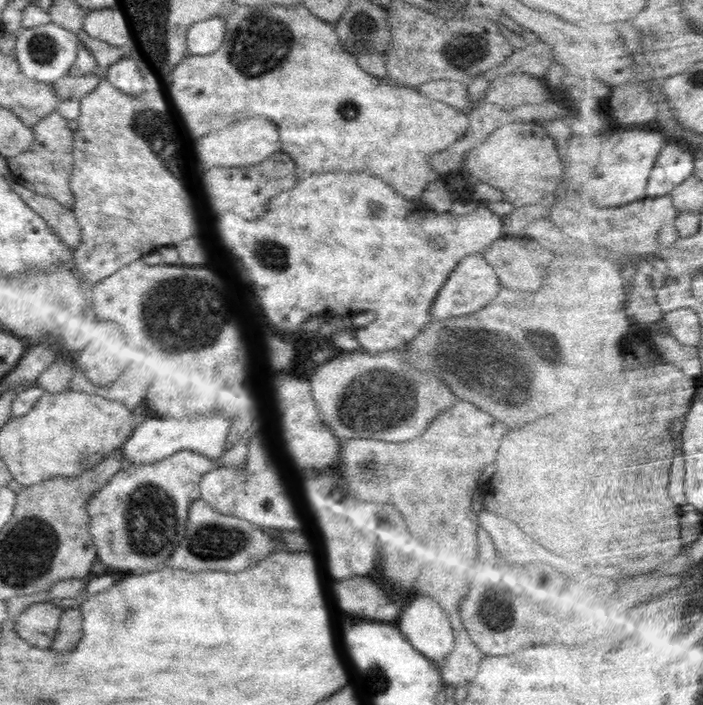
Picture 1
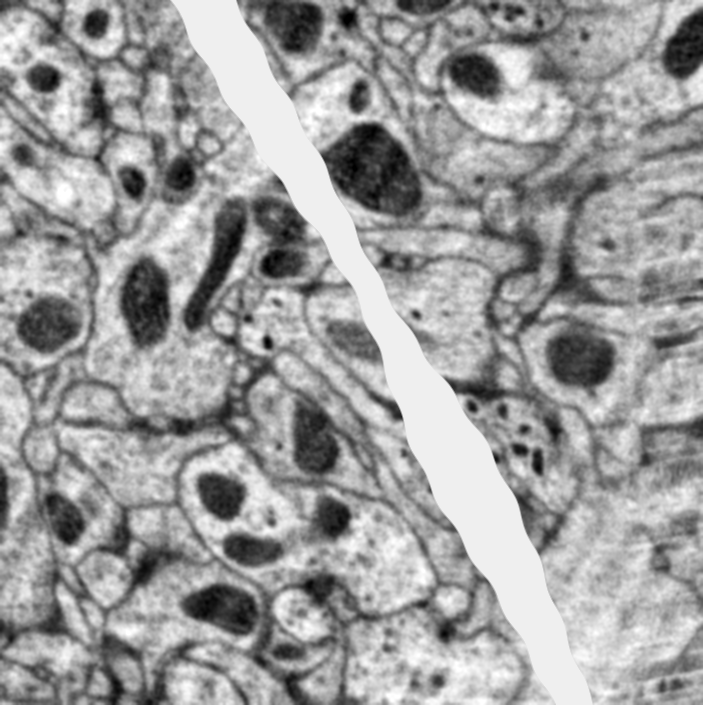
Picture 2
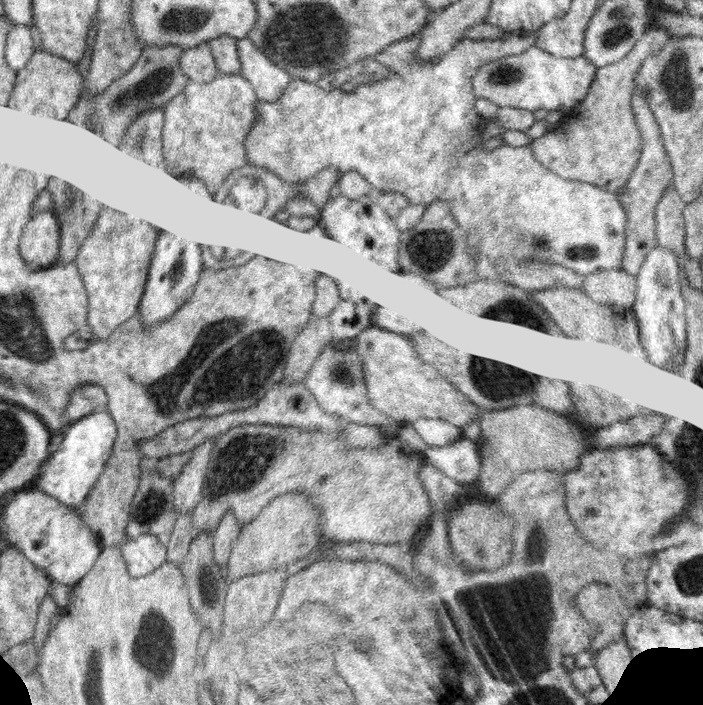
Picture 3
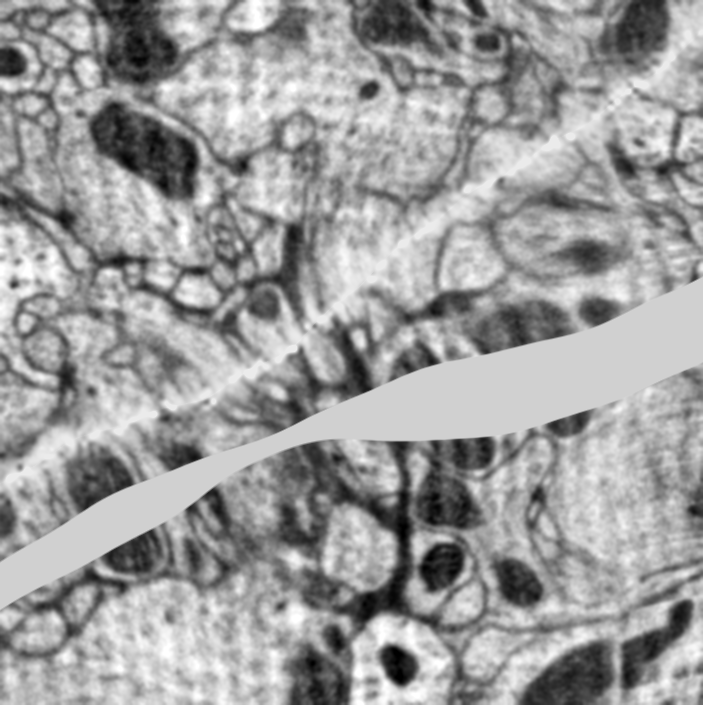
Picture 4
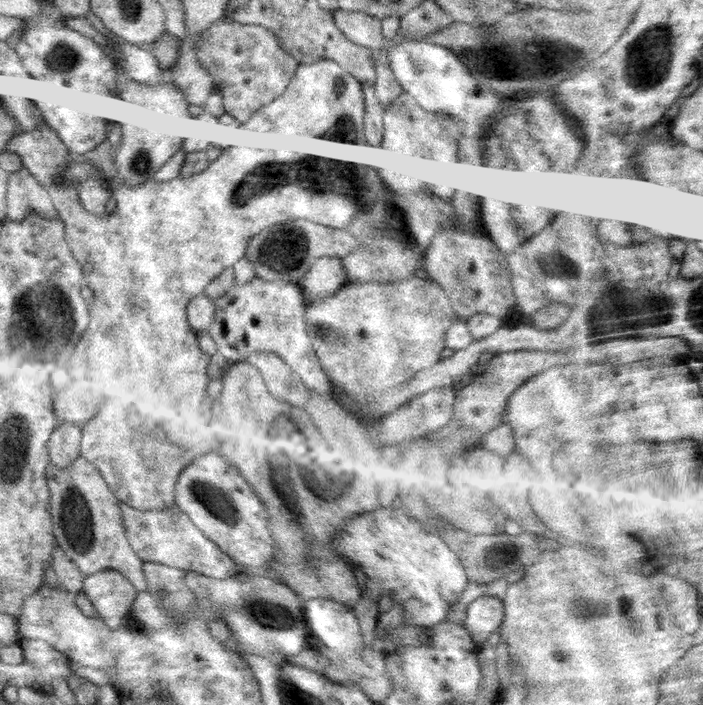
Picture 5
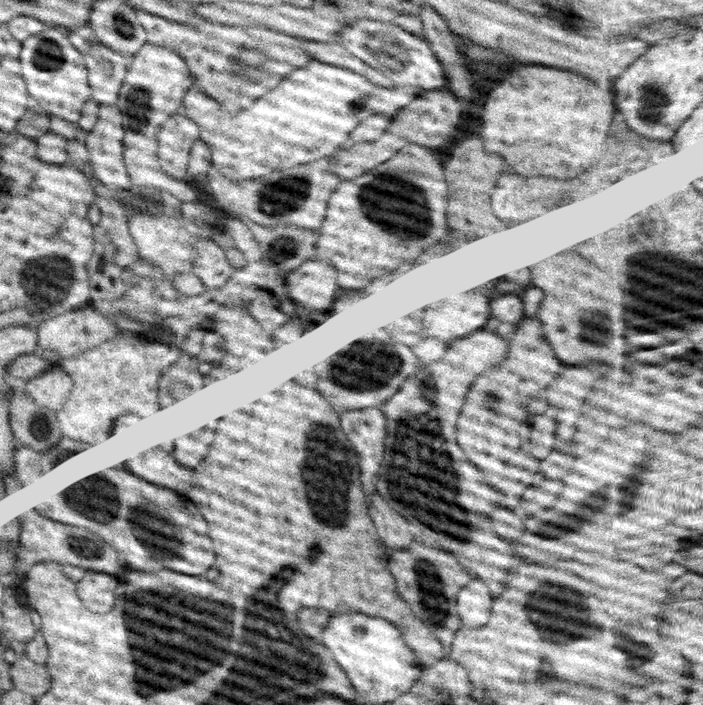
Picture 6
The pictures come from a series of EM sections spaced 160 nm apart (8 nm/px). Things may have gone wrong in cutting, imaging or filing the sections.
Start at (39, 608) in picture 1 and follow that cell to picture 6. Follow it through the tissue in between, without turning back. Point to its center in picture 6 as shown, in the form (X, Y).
(33, 679)

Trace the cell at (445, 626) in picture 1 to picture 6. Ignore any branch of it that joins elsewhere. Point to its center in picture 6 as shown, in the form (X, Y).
(474, 603)

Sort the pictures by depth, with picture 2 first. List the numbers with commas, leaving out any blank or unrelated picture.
2, 5, 3, 6, 4, 1

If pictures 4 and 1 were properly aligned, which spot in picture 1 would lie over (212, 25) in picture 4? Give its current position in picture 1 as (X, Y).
(193, 42)

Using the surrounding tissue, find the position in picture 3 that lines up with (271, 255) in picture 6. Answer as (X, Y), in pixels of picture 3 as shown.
(411, 235)

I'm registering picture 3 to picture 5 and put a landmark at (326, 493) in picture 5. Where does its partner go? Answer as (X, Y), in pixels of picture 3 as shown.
(221, 385)

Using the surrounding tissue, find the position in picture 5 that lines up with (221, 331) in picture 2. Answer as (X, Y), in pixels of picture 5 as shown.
(211, 328)

